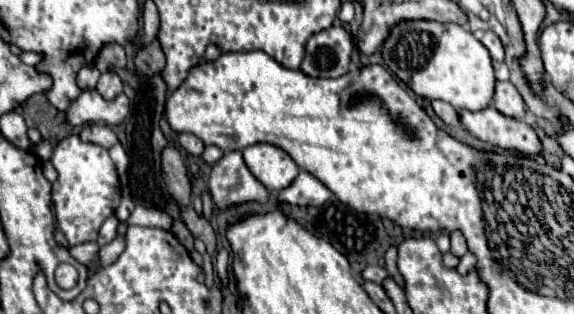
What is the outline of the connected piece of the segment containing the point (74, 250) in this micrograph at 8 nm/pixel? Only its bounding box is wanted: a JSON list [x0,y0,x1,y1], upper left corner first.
[68,241,100,271]

